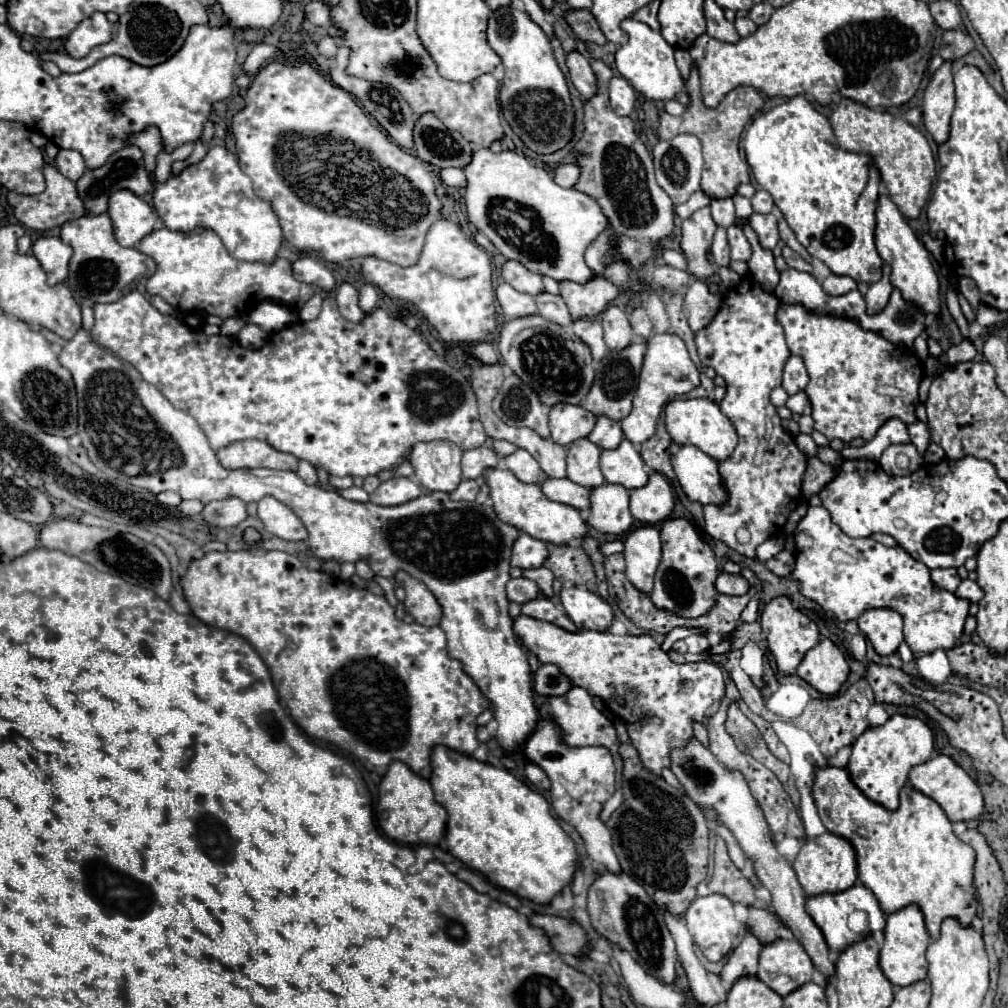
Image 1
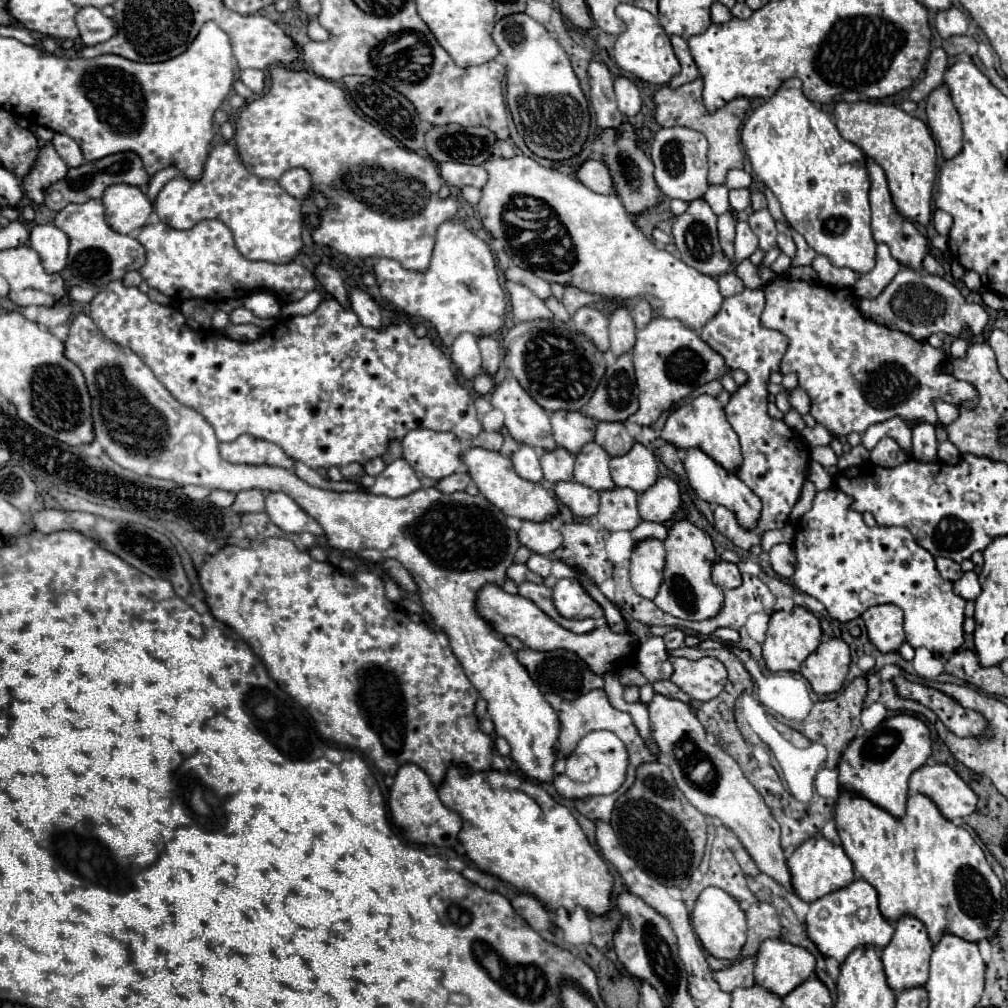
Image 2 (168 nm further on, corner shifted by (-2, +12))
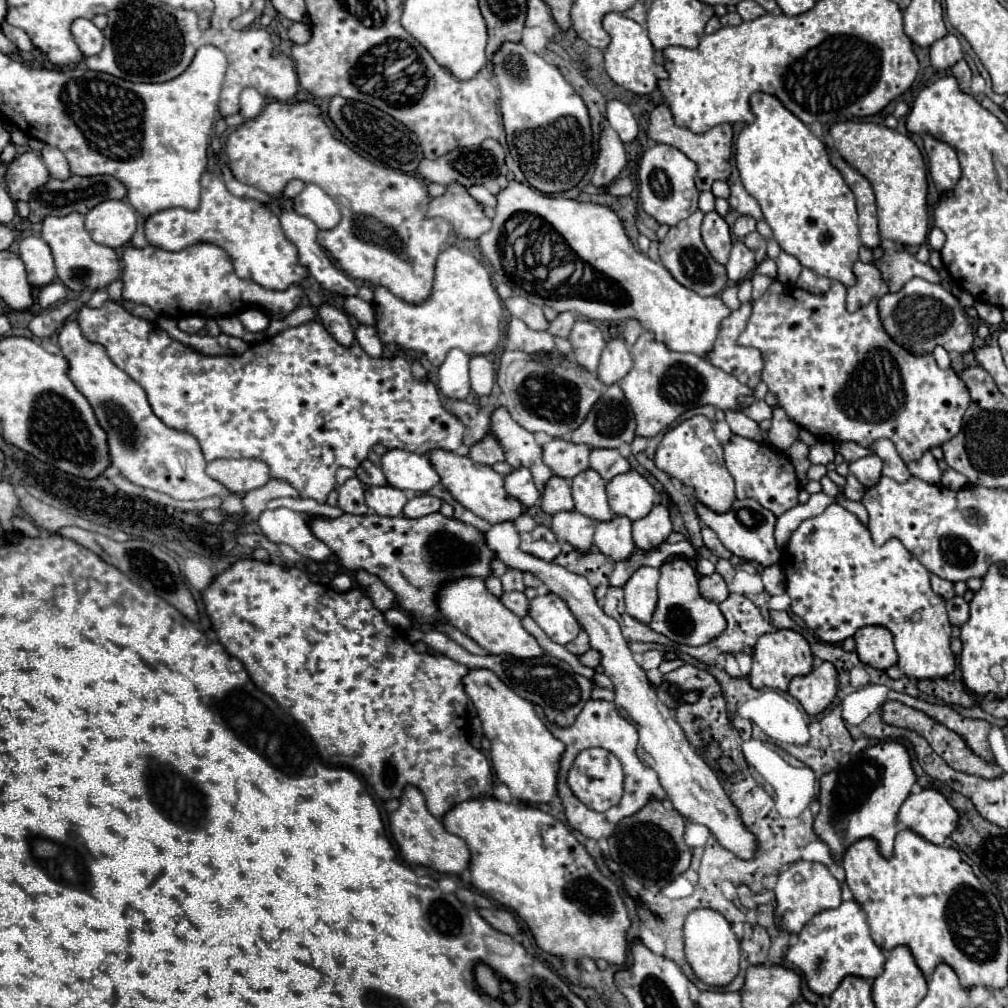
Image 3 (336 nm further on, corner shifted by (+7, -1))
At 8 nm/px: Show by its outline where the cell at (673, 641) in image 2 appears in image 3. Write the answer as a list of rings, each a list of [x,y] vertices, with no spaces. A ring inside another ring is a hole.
[[[646,651],[644,653],[644,661],[642,661],[642,667],[646,669],[646,671],[650,671],[650,669],[658,669],[658,665],[664,661],[664,655],[660,653],[660,651]]]

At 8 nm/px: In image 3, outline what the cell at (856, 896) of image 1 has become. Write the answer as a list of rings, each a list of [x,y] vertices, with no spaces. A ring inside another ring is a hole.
[[[852,899],[836,909],[826,909],[814,915],[798,933],[798,943],[786,951],[786,959],[804,973],[806,983],[814,993],[830,995],[846,975],[858,975],[864,979],[878,977],[886,955],[870,937],[866,913]]]

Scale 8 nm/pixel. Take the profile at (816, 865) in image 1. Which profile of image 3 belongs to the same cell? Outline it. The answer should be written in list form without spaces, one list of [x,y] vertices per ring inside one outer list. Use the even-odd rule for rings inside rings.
[[[796,861],[784,867],[784,871],[778,875],[778,883],[774,887],[776,893],[776,925],[788,933],[798,933],[806,921],[810,921],[818,911],[834,909],[838,903],[842,903],[840,897],[840,883],[830,873],[830,869],[822,863],[814,861]]]

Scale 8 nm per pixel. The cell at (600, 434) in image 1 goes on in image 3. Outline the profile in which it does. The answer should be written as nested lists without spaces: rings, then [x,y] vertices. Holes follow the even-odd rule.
[[[592,449],[590,467],[602,475],[604,481],[610,481],[614,475],[626,473],[630,463],[618,453],[618,449]]]

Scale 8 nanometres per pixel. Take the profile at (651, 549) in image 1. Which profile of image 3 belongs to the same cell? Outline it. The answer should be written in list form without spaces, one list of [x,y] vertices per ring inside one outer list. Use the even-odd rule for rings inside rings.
[[[640,567],[624,585],[626,611],[634,619],[648,623],[656,607],[656,583],[660,571],[656,567]]]

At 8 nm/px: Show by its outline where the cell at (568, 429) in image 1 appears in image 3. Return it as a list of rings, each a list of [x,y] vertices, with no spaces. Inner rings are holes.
[[[552,439],[544,447],[544,463],[554,471],[554,475],[572,479],[574,475],[586,471],[590,447],[582,443],[572,443],[566,439]]]

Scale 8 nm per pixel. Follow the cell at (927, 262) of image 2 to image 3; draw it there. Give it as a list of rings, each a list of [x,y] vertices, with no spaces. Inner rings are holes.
[[[856,261],[854,273],[858,281],[854,287],[848,287],[848,297],[846,297],[846,307],[850,313],[856,311],[858,307],[868,305],[874,297],[882,297],[890,291],[888,281],[882,279],[882,273],[874,263]]]

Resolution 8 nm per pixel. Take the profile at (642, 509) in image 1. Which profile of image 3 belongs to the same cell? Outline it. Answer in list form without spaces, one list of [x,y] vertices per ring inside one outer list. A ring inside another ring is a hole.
[[[654,505],[652,511],[632,523],[632,535],[636,547],[650,549],[660,543],[672,533],[672,523],[670,523],[670,513],[666,505]]]

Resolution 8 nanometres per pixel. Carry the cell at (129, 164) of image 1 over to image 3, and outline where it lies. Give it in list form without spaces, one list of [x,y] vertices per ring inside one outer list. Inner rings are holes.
[[[72,175],[66,181],[60,179],[50,179],[46,185],[42,185],[38,191],[34,191],[34,195],[30,197],[28,205],[30,205],[30,221],[32,223],[42,223],[48,215],[68,215],[68,213],[80,213],[86,215],[92,207],[96,207],[98,203],[106,201],[106,199],[124,199],[126,197],[126,187],[122,181],[118,181],[116,177],[110,175],[96,175],[96,177],[78,177]]]

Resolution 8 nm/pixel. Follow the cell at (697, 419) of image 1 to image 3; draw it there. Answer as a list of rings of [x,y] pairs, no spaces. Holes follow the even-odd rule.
[[[694,415],[686,421],[682,421],[680,425],[672,427],[670,431],[666,431],[666,435],[662,437],[662,441],[656,449],[654,463],[660,471],[664,471],[670,477],[676,477],[684,485],[692,487],[696,499],[716,513],[728,511],[732,501],[736,499],[735,482],[724,465],[722,445],[714,435],[712,421],[708,421],[704,415]]]

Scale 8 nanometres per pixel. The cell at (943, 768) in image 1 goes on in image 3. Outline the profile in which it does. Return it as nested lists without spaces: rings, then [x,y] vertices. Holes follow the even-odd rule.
[[[922,789],[920,793],[912,793],[900,807],[898,813],[898,821],[916,831],[918,835],[922,835],[926,841],[936,843],[936,845],[950,847],[954,844],[950,835],[958,825],[958,811],[948,803],[948,799],[936,791],[936,789]]]

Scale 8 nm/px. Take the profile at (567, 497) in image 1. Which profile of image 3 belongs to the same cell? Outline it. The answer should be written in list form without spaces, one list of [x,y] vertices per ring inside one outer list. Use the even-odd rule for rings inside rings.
[[[558,511],[552,515],[552,531],[558,541],[568,541],[578,551],[588,551],[594,535],[594,521],[578,511]]]

